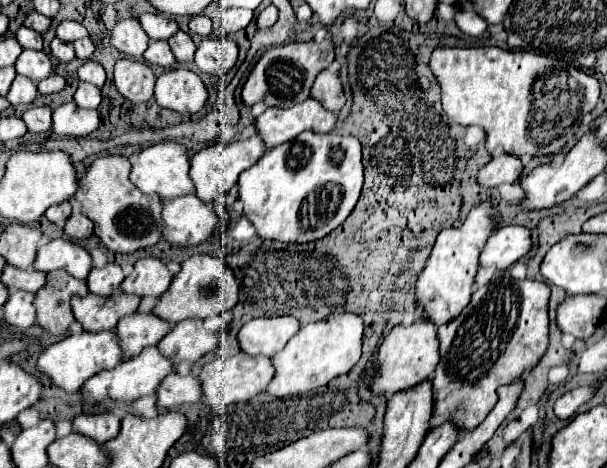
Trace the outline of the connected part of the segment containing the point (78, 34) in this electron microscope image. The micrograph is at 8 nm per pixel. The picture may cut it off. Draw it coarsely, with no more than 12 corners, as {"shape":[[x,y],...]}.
{"shape":[[62,21],[56,37],[74,41],[88,35],[86,27],[76,21]]}

